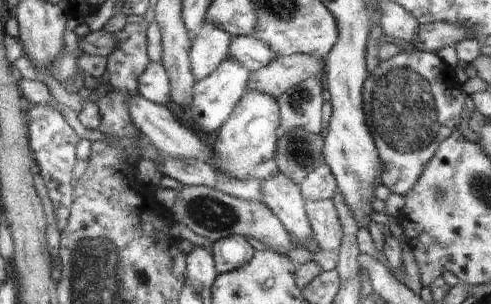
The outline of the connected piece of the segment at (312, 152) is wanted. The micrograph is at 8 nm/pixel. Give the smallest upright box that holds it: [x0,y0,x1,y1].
[272,126,324,184]

